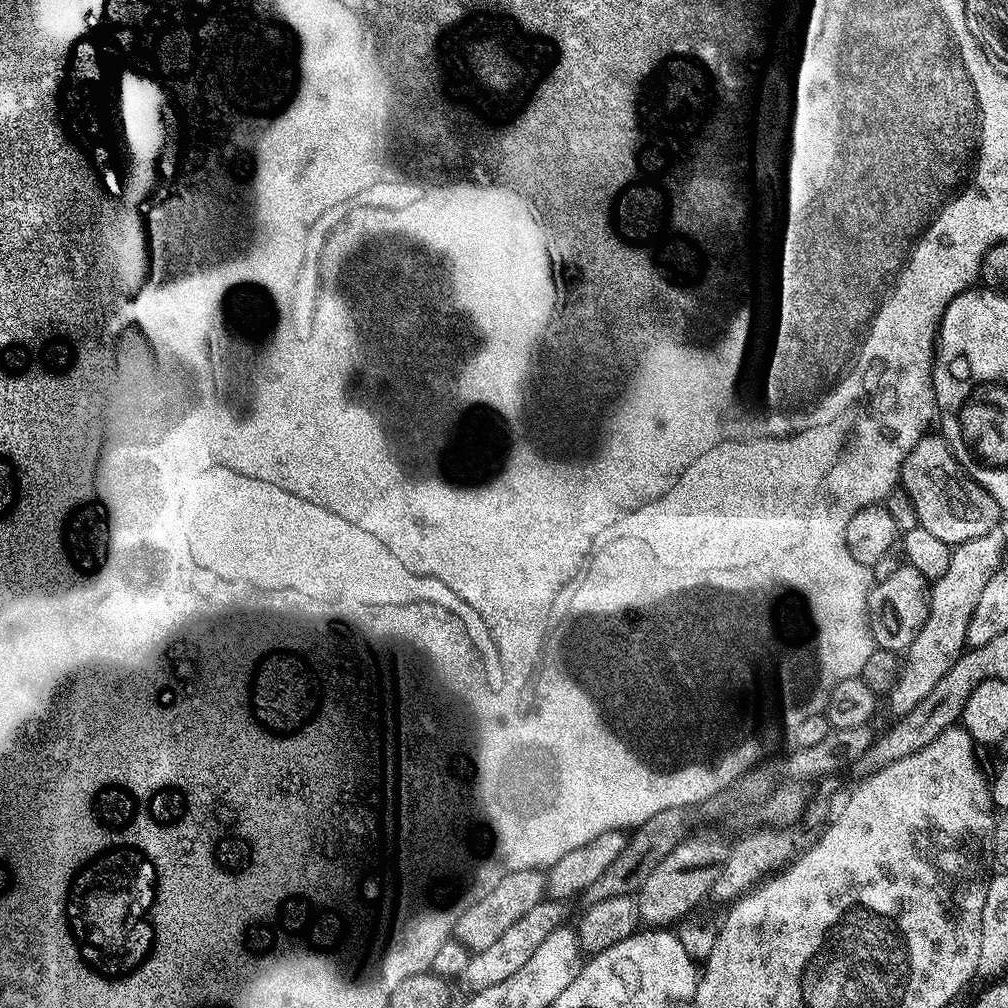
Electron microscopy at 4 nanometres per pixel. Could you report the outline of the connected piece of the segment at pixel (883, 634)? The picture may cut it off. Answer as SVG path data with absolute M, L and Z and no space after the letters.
M907 562L901 563L901 568L894 569L889 576L881 580L879 577L873 583L872 593L868 596L868 625L875 647L897 654L907 653L928 617L929 591L929 580L918 574L918 570L914 570Z

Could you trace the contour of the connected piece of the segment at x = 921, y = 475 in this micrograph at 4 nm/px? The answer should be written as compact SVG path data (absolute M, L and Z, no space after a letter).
M932 435L921 436L914 450L906 454L900 471L899 487L904 488L910 502L914 502L919 527L953 546L994 530L1001 523L1002 510L998 502L956 461L943 435Z

